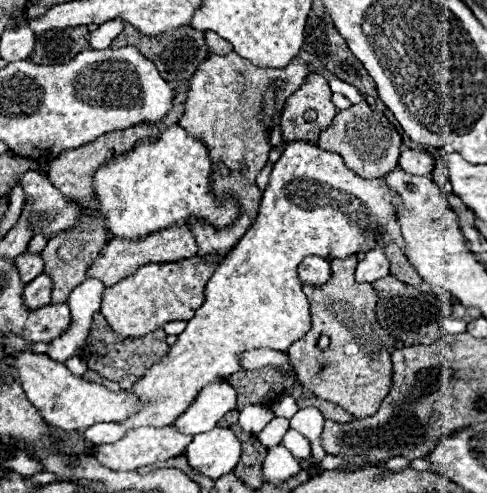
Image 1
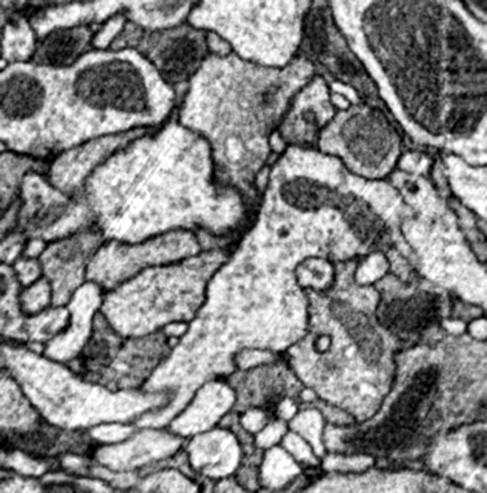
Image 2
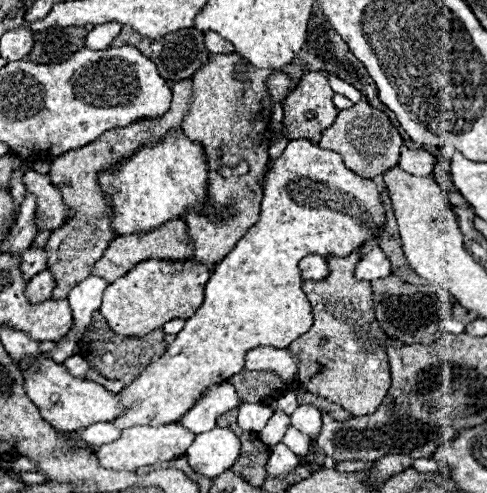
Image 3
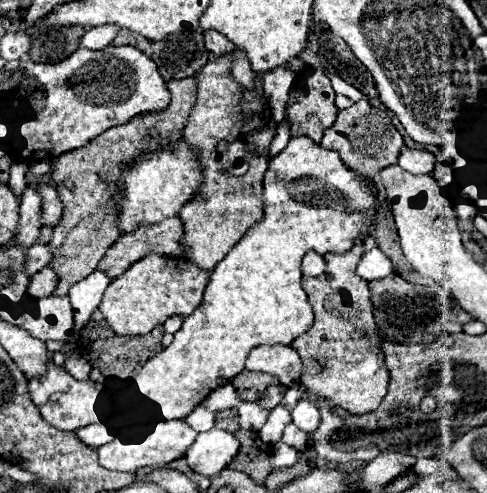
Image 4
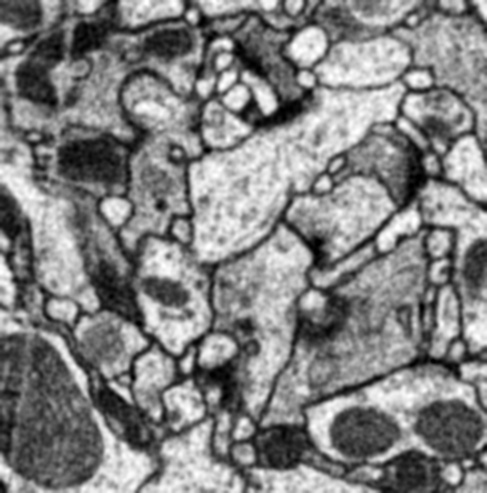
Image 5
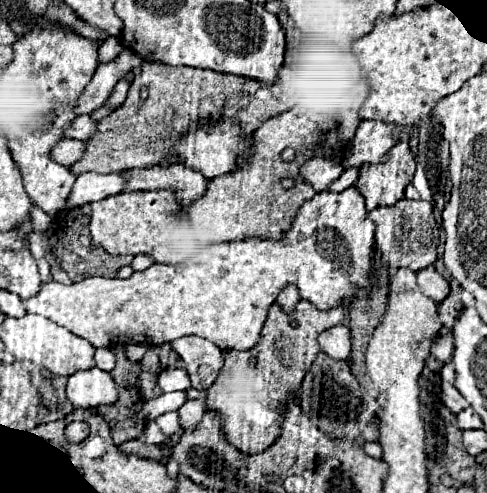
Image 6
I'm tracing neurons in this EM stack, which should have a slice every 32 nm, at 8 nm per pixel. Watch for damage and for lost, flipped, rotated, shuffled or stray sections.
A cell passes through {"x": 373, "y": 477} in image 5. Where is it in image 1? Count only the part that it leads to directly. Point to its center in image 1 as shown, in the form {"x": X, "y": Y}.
{"x": 102, "y": 39}

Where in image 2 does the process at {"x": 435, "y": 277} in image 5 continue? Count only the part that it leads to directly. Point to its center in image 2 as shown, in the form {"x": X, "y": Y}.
{"x": 28, "y": 271}

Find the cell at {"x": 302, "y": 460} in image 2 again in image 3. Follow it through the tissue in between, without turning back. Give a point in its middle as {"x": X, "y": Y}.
{"x": 295, "y": 441}

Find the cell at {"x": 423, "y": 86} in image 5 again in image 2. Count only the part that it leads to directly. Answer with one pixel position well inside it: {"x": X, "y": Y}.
{"x": 107, "y": 434}

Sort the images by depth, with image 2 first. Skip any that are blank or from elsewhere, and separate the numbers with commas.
2, 1, 3, 4, 6, 5

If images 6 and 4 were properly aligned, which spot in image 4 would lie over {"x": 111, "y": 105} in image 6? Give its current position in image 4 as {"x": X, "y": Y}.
{"x": 52, "y": 216}

